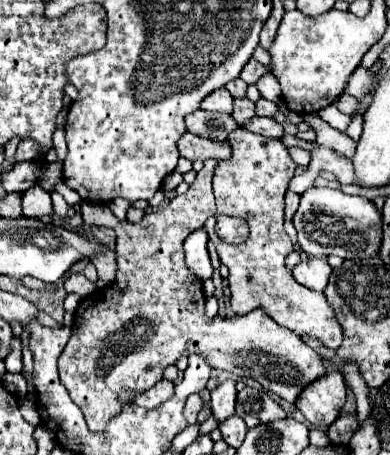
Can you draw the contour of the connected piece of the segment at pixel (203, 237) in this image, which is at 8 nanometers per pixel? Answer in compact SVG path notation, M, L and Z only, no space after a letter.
M202 229L194 231L184 241L186 265L198 279L212 277L212 265L210 265L210 257L208 257L208 251L206 251L206 243L208 243L208 235Z

